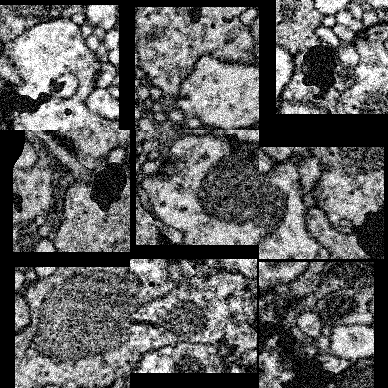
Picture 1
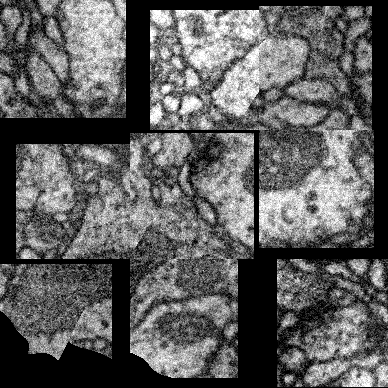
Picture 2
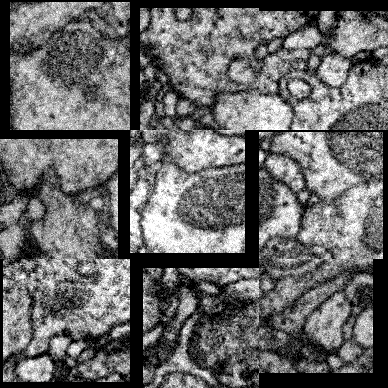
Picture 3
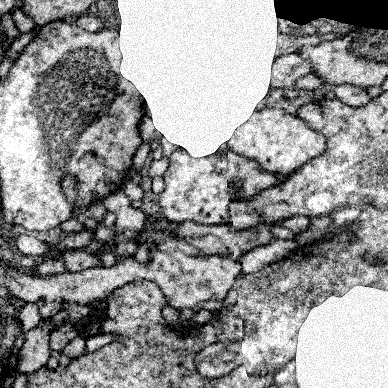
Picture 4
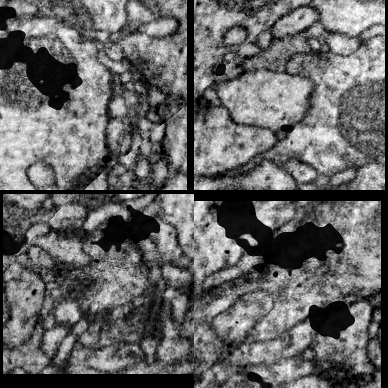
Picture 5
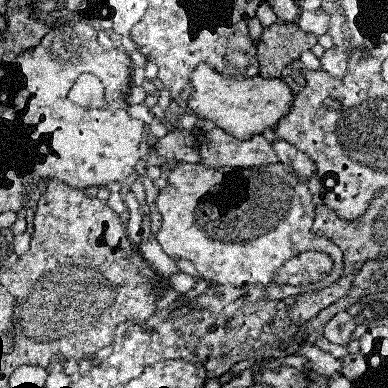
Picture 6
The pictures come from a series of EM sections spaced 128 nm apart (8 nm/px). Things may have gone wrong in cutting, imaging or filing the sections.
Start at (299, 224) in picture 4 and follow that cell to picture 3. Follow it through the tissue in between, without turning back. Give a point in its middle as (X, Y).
(281, 169)

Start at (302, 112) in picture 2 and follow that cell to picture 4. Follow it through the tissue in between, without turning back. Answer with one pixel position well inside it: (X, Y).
(199, 187)

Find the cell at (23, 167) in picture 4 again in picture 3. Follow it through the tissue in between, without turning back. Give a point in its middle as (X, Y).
(54, 120)

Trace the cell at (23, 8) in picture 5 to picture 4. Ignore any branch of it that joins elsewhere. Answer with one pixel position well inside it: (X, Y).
(90, 23)

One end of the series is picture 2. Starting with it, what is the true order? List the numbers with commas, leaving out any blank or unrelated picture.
2, 1, 6, 3, 5, 4

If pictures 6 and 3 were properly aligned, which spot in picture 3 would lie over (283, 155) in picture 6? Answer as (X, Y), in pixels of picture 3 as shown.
(278, 157)

